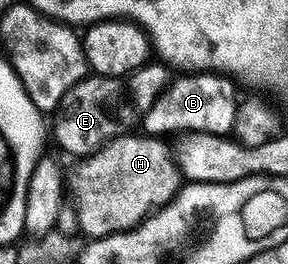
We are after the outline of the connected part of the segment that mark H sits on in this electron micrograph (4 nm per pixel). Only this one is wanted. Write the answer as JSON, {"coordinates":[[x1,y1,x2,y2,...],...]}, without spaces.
{"coordinates":[[151,134,119,136,103,144,98,151,77,159,68,172,66,192,78,214,80,232,88,238,128,232,151,216,157,208,169,204,182,187,180,171,163,139]]}

